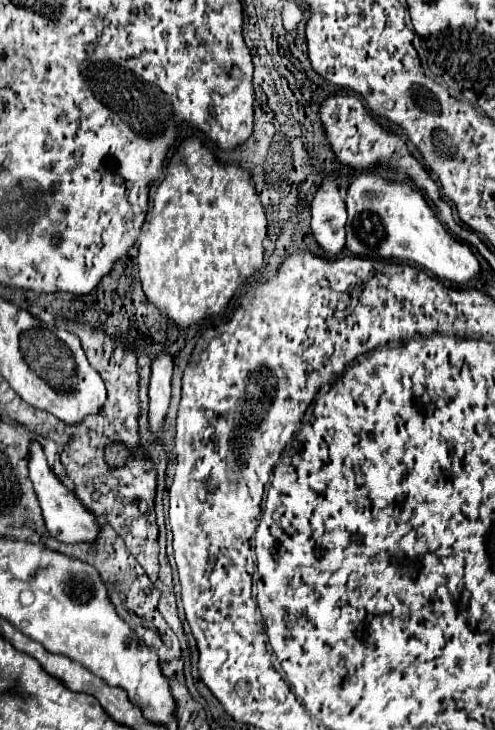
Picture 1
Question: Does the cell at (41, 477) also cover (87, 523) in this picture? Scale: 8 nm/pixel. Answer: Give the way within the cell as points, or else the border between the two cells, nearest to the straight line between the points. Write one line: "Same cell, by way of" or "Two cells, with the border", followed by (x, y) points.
Same cell, by way of (64, 501)

